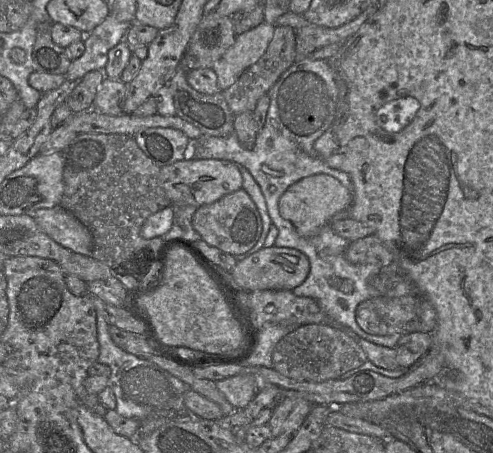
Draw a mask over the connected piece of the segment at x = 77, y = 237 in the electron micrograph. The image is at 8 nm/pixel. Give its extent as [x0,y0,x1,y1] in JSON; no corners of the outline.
[26,204,93,256]

